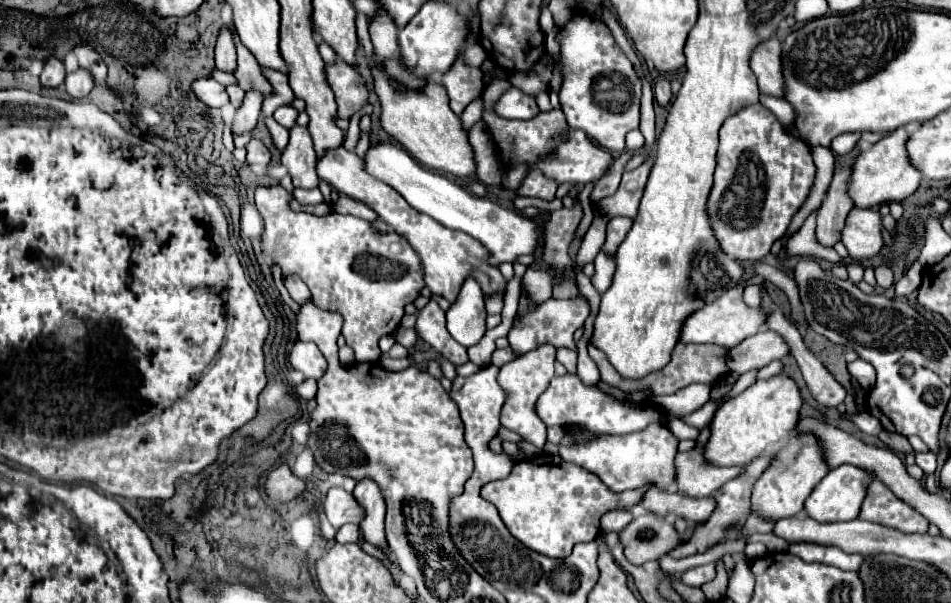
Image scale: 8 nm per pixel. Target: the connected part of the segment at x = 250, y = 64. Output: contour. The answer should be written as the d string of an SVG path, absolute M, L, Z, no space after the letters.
M233 21L227 23L227 27L231 27L231 33L235 33L235 47L237 47L237 71L235 71L235 77L239 79L239 87L243 91L249 91L249 89L259 89L265 97L271 95L271 85L267 83L267 79L263 77L259 65L257 65L257 59L251 55L251 51L241 43L237 31L235 31L235 25Z

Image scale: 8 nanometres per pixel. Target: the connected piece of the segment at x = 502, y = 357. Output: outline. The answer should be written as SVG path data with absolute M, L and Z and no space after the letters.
M507 347L507 349L495 349L493 355L491 355L491 363L497 365L497 367L509 363L511 359L515 359L515 355L513 355L513 351L511 351L509 347Z

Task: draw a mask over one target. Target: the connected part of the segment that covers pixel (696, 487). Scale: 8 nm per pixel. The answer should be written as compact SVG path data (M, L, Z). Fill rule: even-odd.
M703 445L679 453L675 465L677 487L689 497L709 497L719 487L723 487L723 483L743 473L743 467L715 467L713 463L707 463L703 455Z

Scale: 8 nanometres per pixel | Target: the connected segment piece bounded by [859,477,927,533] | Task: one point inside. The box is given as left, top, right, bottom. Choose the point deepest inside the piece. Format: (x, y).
(881, 506)

